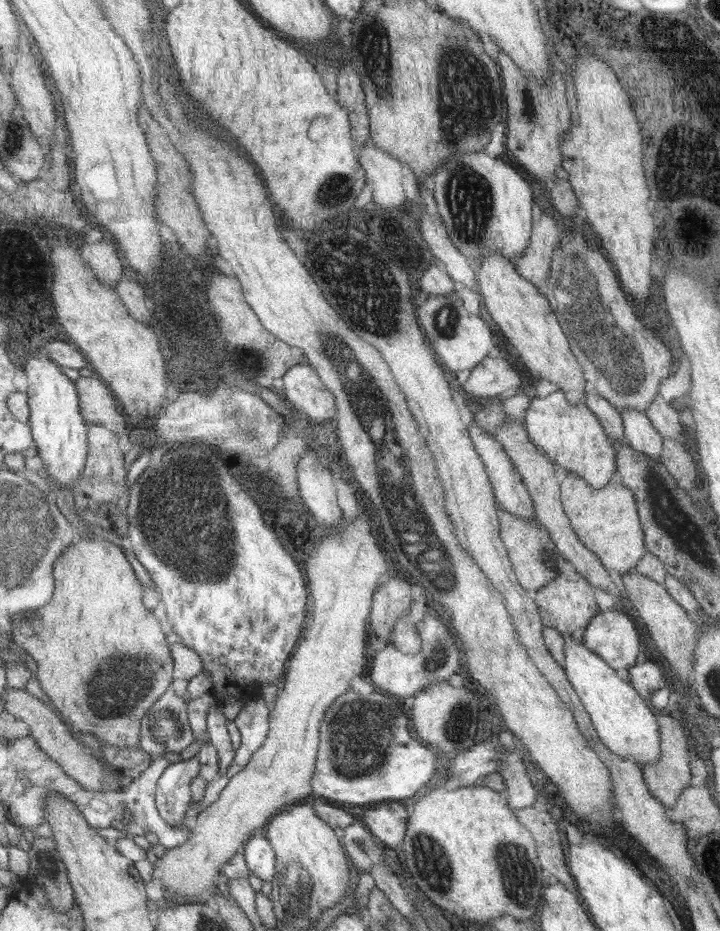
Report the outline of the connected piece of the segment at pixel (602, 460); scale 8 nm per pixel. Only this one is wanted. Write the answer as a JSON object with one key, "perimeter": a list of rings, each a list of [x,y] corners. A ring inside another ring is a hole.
{"perimeter":[[[563,390],[553,392],[547,398],[533,396],[525,416],[525,428],[529,430],[531,440],[545,450],[545,454],[557,464],[557,468],[563,470],[563,474],[575,472],[597,490],[607,488],[617,478],[619,450],[611,444],[607,428],[585,402],[571,404]]]}

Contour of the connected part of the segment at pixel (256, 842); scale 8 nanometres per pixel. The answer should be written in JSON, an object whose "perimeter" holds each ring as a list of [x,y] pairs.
{"perimeter":[[[265,832],[255,834],[251,842],[247,842],[247,848],[243,850],[243,860],[249,862],[251,872],[265,882],[271,882],[277,878],[277,852],[271,840],[265,836]]]}

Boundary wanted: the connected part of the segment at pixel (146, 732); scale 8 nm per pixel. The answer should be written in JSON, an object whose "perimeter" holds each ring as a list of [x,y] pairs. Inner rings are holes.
{"perimeter":[[[173,690],[167,692],[143,718],[141,748],[151,756],[183,752],[195,742],[195,732],[189,722],[189,704]]]}

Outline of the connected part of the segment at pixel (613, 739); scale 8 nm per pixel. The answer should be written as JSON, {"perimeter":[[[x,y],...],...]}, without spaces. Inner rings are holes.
{"perimeter":[[[547,626],[547,648],[551,648],[551,654],[555,660],[567,670],[567,676],[571,678],[571,684],[579,692],[583,704],[587,706],[587,712],[591,714],[595,728],[599,730],[599,736],[603,742],[621,758],[635,758],[641,766],[657,764],[663,756],[663,734],[659,724],[659,712],[653,710],[653,706],[635,690],[631,682],[625,682],[619,678],[617,670],[599,654],[591,652],[587,644],[583,644],[581,634],[569,636],[571,642],[565,646],[563,638],[557,628]]]}

